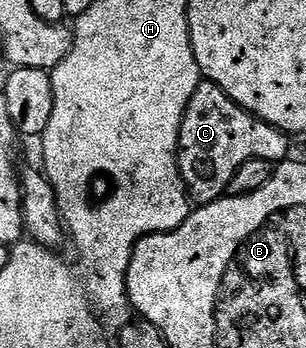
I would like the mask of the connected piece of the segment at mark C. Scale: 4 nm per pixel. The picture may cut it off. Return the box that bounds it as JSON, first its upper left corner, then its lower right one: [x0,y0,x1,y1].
[178,80,289,203]

